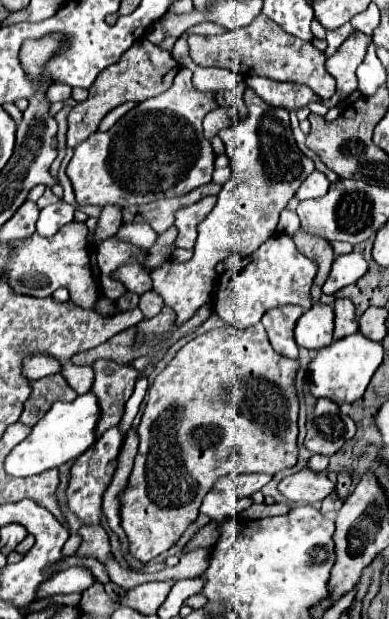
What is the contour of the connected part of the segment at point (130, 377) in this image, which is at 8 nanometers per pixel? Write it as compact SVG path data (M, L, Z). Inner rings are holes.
M96 360L92 394L96 394L98 404L102 406L102 418L98 418L98 434L102 436L110 426L118 424L124 414L124 404L134 392L136 378L140 372L132 366L120 366L116 362Z

